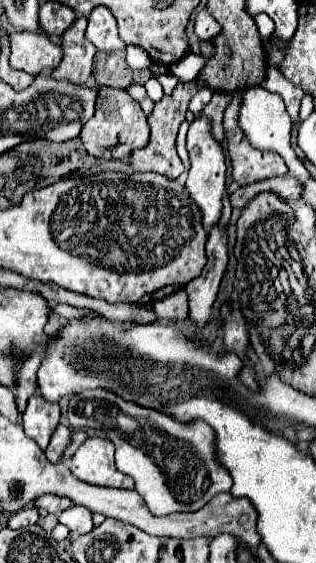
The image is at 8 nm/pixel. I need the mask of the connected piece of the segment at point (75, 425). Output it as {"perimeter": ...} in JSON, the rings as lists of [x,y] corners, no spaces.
{"perimeter":[[[92,389],[74,395],[68,405],[68,419],[72,429],[94,429],[102,431],[116,447],[116,467],[136,481],[136,491],[146,501],[152,515],[170,515],[182,511],[202,509],[214,495],[230,491],[232,479],[226,469],[222,469],[214,455],[214,431],[206,427],[204,421],[194,421],[190,425],[178,423],[164,413],[144,409],[136,403],[126,403],[118,395],[106,389]]]}

